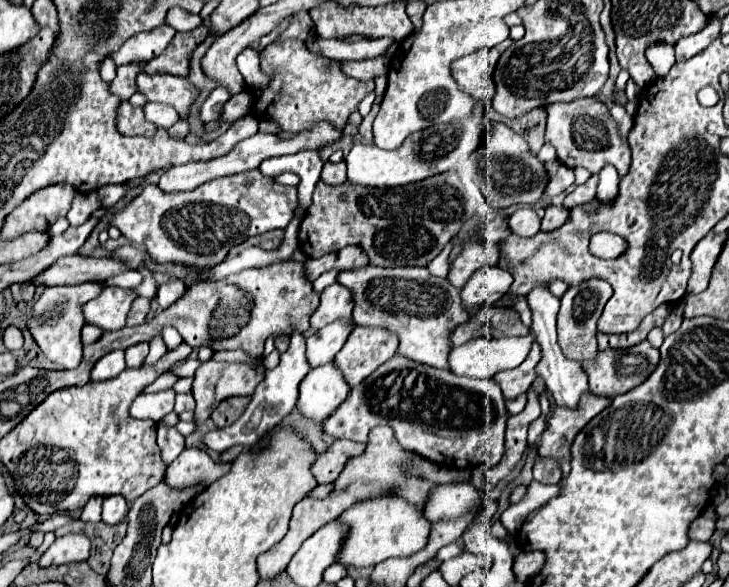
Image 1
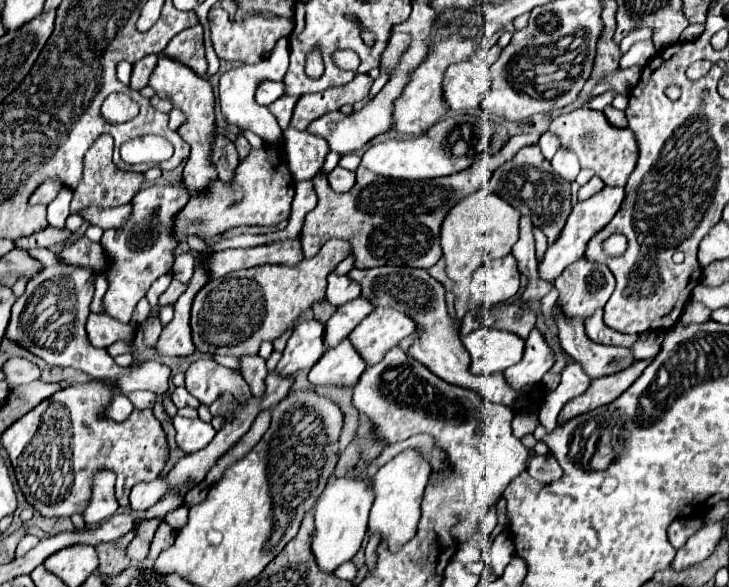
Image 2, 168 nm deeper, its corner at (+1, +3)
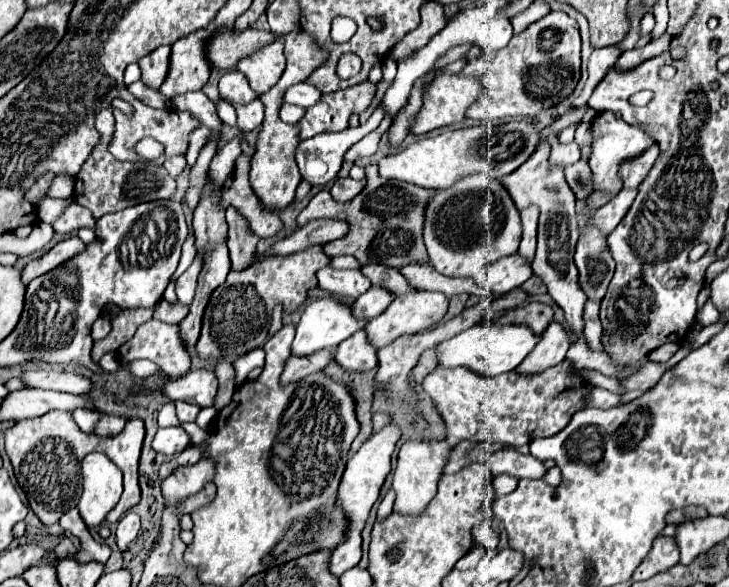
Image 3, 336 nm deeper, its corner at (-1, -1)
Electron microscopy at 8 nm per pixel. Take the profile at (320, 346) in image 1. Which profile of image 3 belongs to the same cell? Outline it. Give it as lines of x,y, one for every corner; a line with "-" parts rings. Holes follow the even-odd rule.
370,289
370,291
366,291
364,295
360,295
354,303
352,303
352,315
356,317
356,319
366,319
366,321
370,321
370,319
374,319
374,317
378,317
388,305
390,305
390,301
392,301
394,297
390,297
390,293
386,293
386,289

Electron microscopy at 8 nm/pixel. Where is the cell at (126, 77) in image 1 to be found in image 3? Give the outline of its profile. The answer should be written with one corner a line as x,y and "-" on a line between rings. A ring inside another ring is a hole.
164,45
138,61
138,65
142,69
142,83
144,85
148,85
150,89
158,89
158,85
166,77
168,57
170,57
170,47

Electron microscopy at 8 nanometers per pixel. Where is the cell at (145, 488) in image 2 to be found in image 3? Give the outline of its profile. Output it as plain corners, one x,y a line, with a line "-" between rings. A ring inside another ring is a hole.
128,511
118,521
118,527
116,527
116,543
118,543
120,551
126,551
126,547
130,545
130,541
136,539
138,529
140,529
140,515
134,513
134,511

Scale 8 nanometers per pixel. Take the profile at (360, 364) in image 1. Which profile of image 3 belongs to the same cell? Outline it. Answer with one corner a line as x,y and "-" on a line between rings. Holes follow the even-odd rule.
436,291
408,293
408,295
402,295
402,297
396,297
382,315
368,321
366,327
364,327
364,333
366,333
370,345
374,345
376,349
382,349
402,335
416,335
420,331
434,327
444,317
446,309
448,309
448,297
442,295
442,293
436,293

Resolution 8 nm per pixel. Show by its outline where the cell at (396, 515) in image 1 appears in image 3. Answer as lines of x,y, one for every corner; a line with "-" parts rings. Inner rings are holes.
406,441
398,453
398,465
394,469
394,483
392,489
396,493
392,513
412,515
418,517
424,513
426,505
436,493
438,477
442,475
442,467
448,457
448,443
446,441

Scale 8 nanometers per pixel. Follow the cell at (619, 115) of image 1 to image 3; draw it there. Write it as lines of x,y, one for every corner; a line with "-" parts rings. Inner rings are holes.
612,111
598,113
592,121
592,129
594,129
592,155
590,155
590,169
592,169
592,177
594,177
592,185
596,191
606,191
614,197
622,189
622,181
618,177
618,165
626,157
634,157
634,155
642,153
642,149
650,147
654,141
650,141
650,137
646,137
646,133
642,133
642,129
618,119

